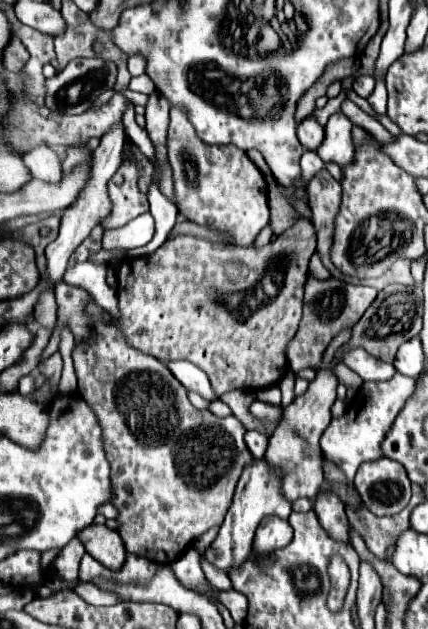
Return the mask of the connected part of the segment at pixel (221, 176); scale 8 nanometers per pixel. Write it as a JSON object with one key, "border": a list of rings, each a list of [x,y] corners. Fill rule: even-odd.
{"border":[[[171,108],[167,132],[167,162],[173,172],[179,214],[231,234],[233,244],[253,244],[259,230],[269,222],[267,182],[261,170],[237,146],[207,146],[199,142],[185,112]]]}

